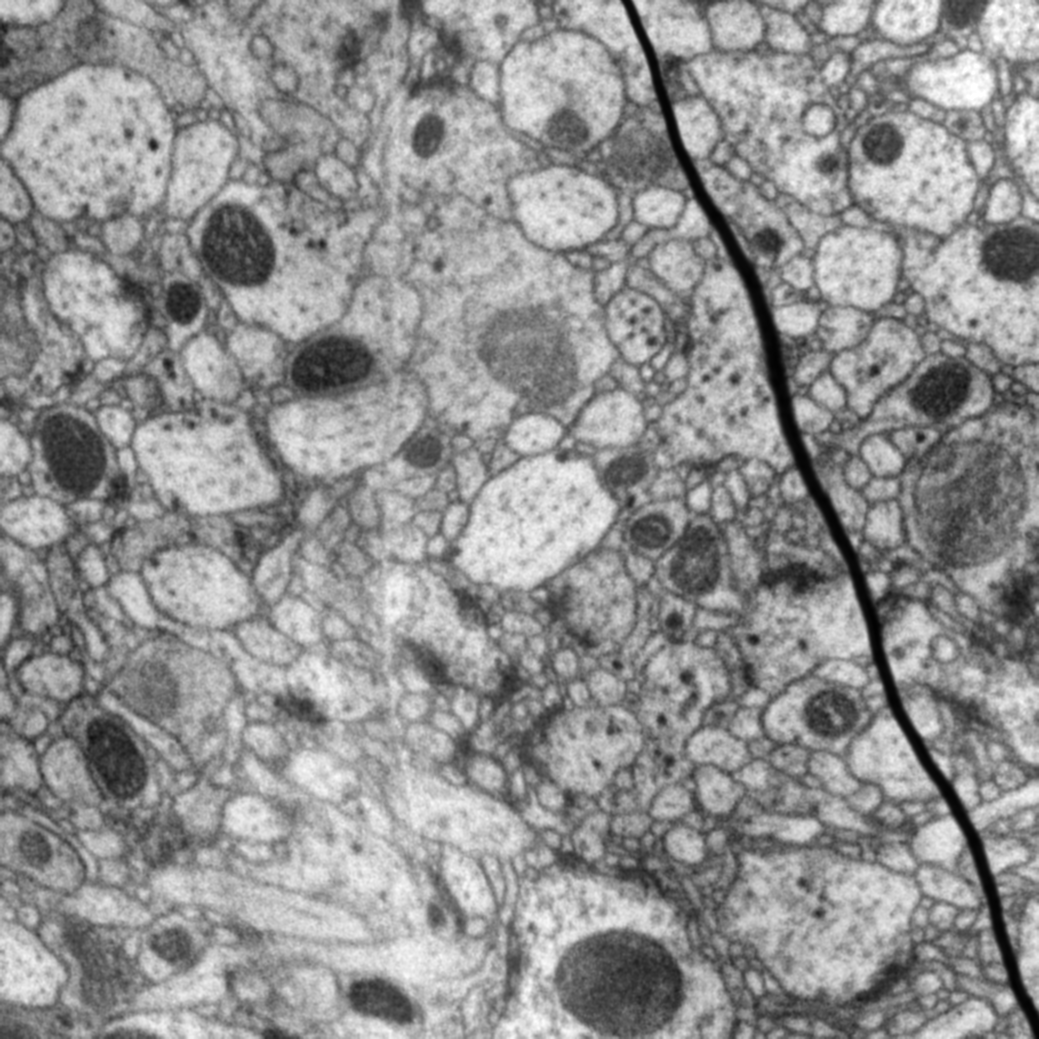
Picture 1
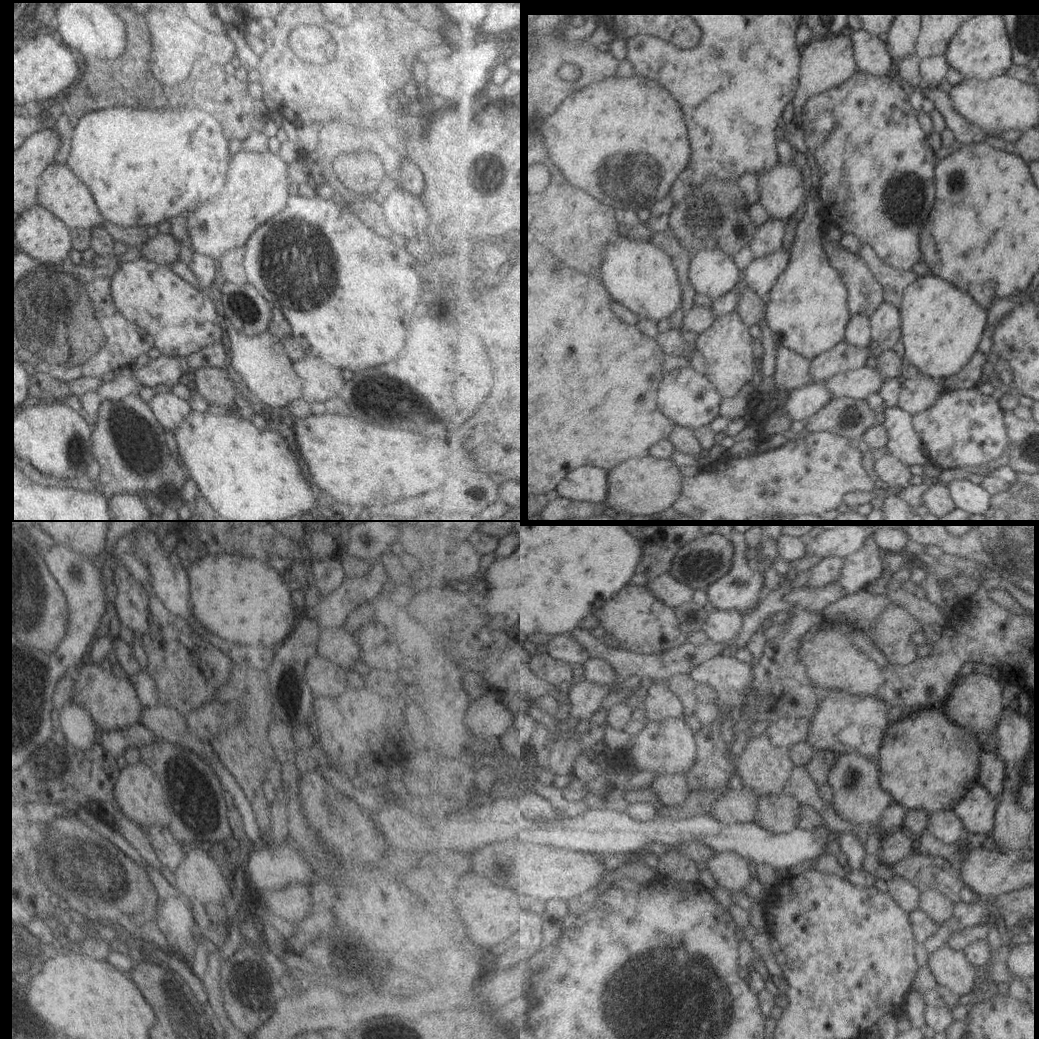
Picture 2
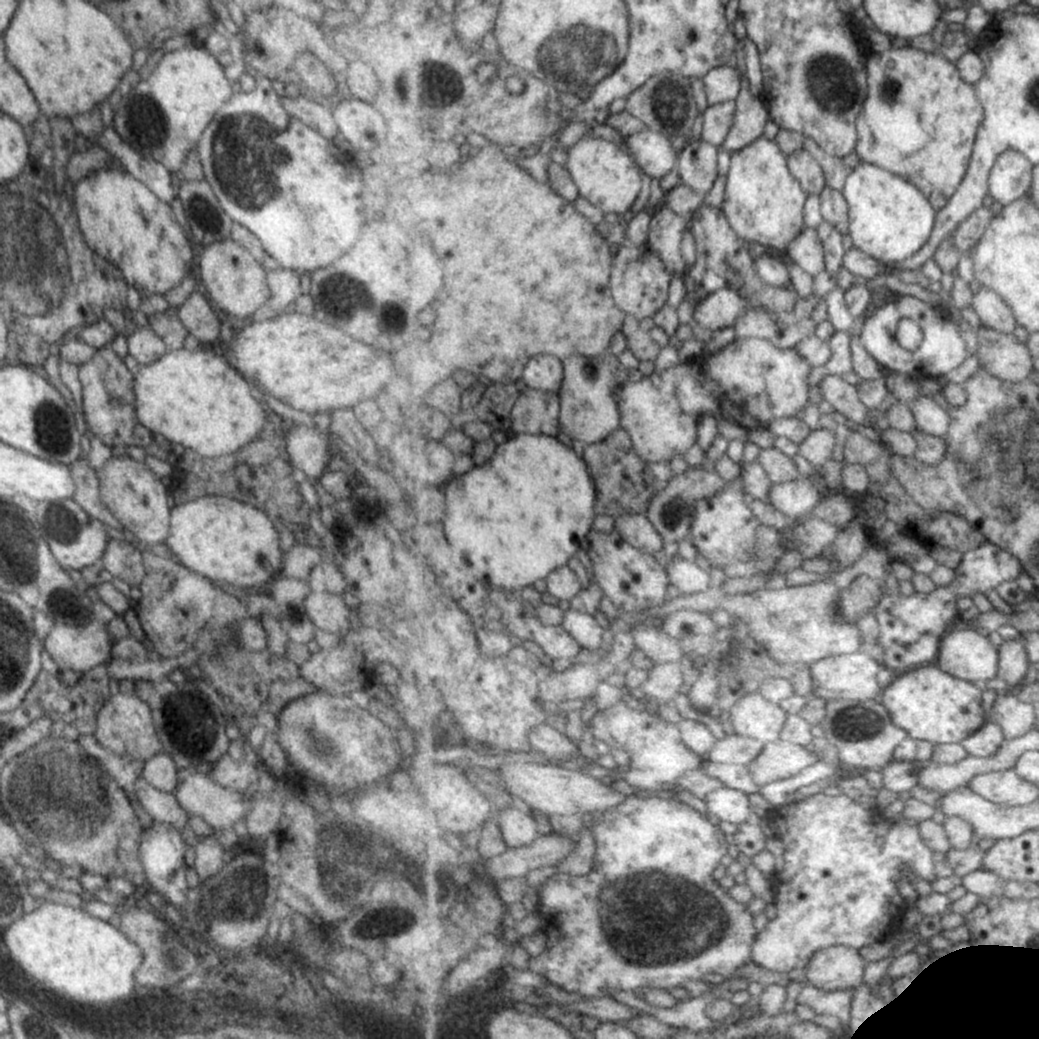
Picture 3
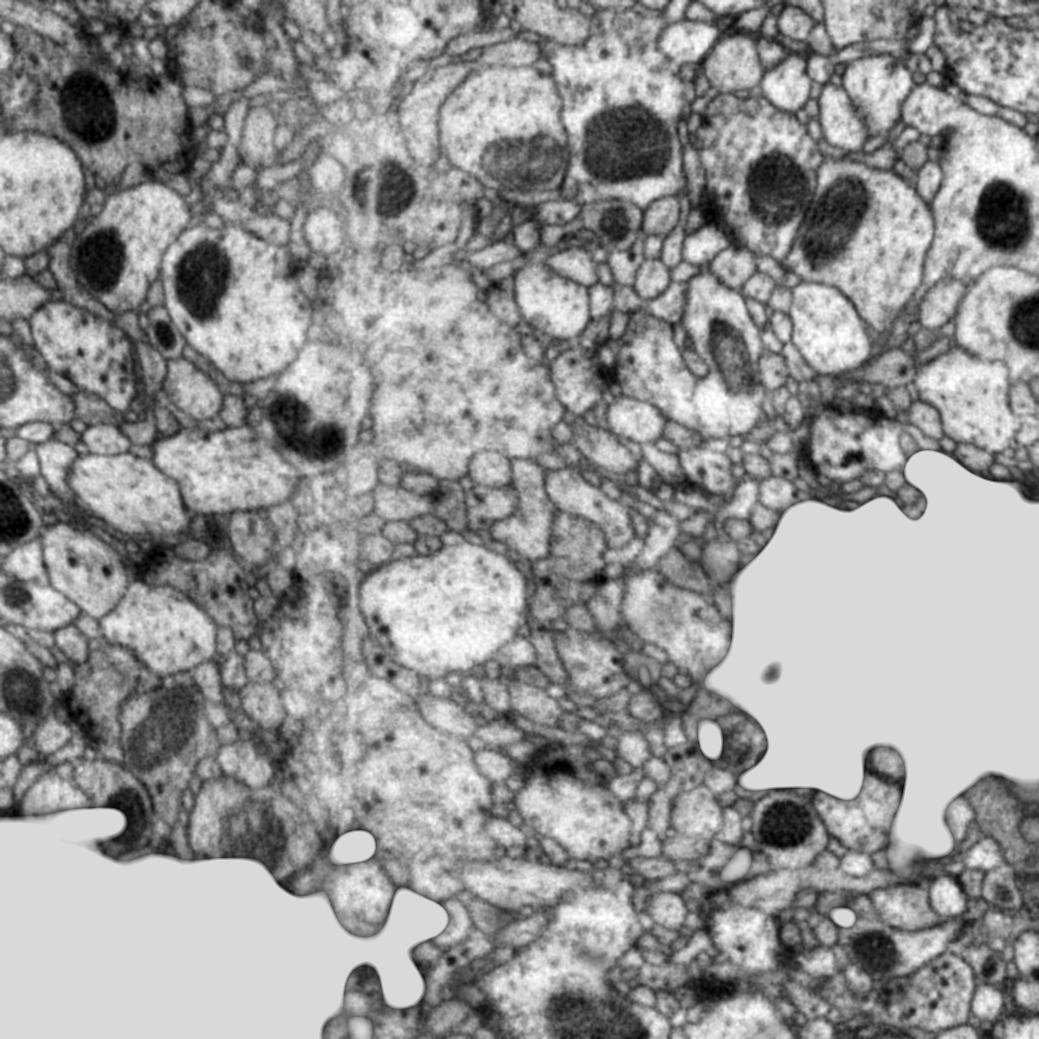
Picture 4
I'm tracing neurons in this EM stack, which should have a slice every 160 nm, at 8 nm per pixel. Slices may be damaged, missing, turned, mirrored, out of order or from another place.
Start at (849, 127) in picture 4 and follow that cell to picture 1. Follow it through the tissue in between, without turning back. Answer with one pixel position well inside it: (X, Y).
(968, 83)

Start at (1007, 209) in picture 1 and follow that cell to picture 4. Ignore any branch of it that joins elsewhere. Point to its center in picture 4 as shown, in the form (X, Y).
(942, 305)

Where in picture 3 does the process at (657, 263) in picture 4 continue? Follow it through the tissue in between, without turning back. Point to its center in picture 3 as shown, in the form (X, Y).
(699, 166)

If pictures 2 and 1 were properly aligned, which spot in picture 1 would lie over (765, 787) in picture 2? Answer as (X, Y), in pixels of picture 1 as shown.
(719, 776)

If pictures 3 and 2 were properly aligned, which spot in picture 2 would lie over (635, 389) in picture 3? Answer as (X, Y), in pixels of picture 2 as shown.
(681, 480)

